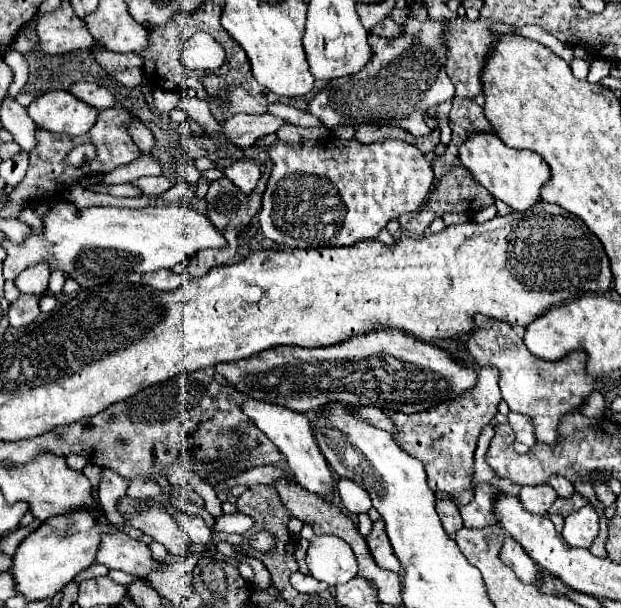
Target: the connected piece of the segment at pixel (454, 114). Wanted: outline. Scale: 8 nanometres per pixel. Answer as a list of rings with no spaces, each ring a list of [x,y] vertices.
[[[453,98],[453,108],[449,112],[449,126],[453,130],[451,140],[463,140],[463,142],[471,132],[493,132],[491,124],[483,114],[483,108],[475,100],[461,100],[461,98]]]

